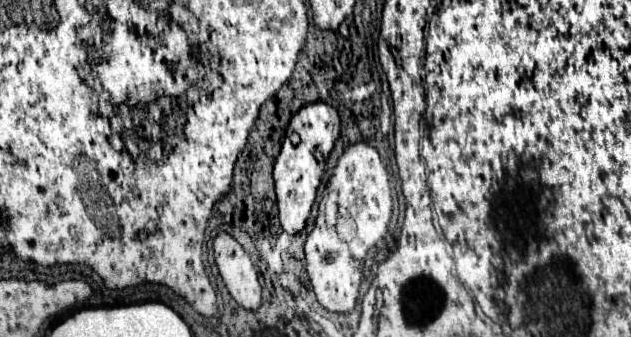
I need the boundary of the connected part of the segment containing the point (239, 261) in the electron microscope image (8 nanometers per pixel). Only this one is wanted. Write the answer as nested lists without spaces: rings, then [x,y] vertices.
[[[227,233],[215,237],[215,263],[231,297],[247,311],[261,307],[261,283],[257,269],[243,247]]]

